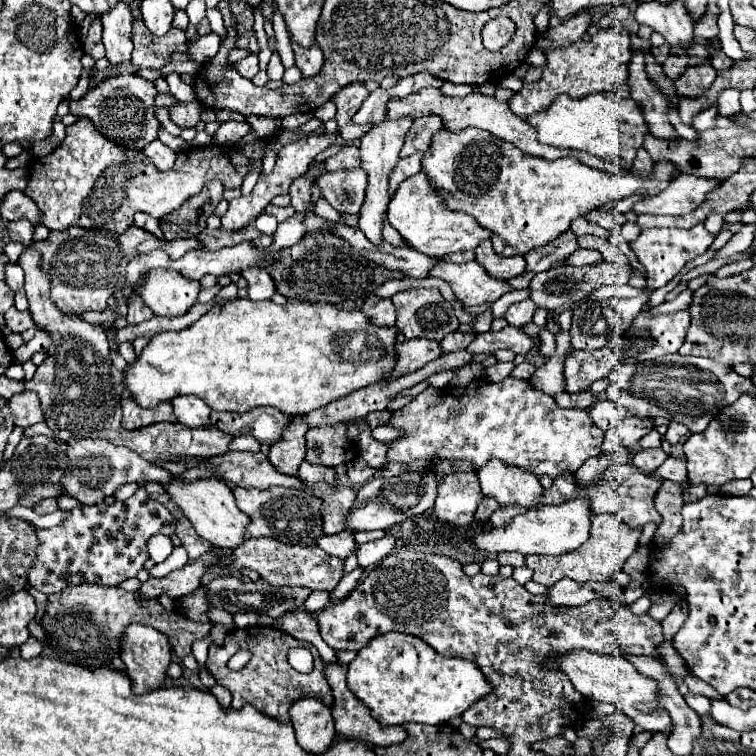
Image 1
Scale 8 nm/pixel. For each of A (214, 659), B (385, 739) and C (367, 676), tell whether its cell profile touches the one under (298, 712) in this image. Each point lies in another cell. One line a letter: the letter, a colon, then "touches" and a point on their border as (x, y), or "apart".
A: touches (306, 697)
B: touches (333, 721)
C: apart

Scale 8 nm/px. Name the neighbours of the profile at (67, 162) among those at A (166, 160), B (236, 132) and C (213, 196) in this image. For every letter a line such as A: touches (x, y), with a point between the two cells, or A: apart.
A: touches (157, 166)
B: touches (222, 145)
C: touches (195, 195)

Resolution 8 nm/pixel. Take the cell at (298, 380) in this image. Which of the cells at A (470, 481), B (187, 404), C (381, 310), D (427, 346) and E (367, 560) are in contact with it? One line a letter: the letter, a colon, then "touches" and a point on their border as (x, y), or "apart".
A: apart
B: touches (196, 396)
C: touches (372, 323)
D: touches (394, 363)
E: apart

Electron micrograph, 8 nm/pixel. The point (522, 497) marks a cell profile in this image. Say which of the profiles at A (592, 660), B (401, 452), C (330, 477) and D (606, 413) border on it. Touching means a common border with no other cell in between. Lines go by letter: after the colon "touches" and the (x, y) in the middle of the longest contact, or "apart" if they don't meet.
A: apart
B: touches (509, 465)
C: apart
D: apart

